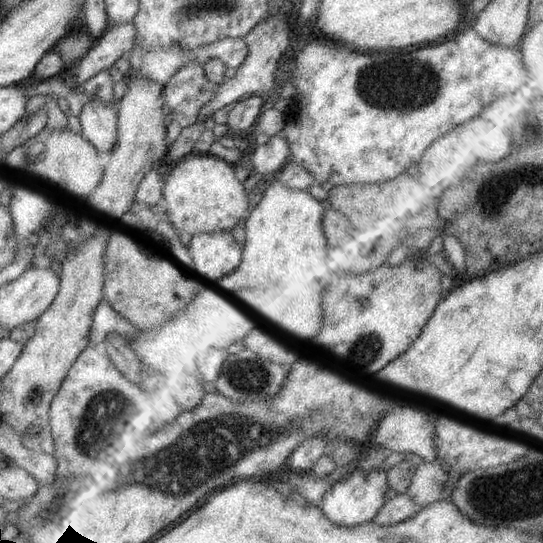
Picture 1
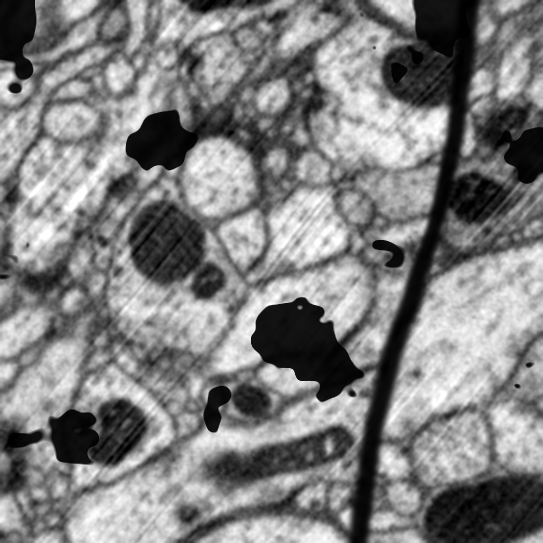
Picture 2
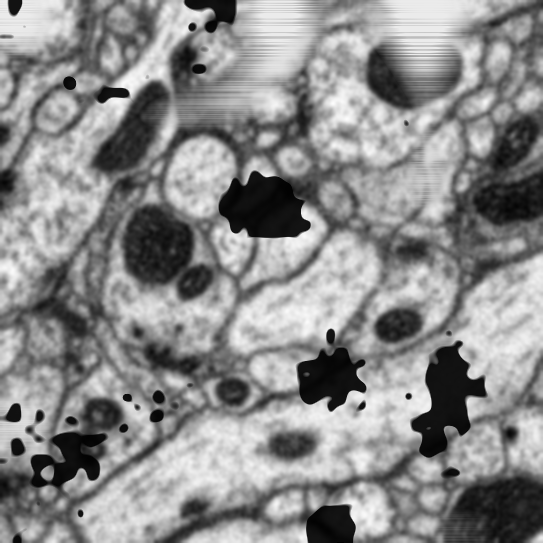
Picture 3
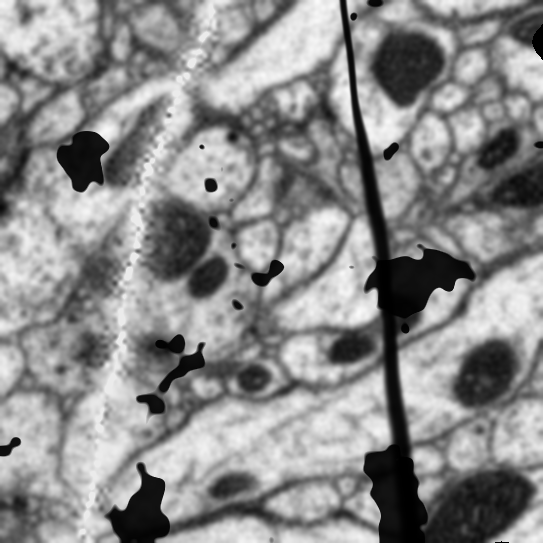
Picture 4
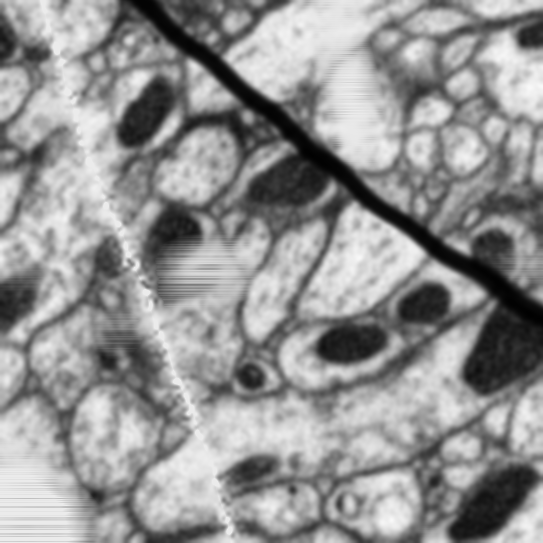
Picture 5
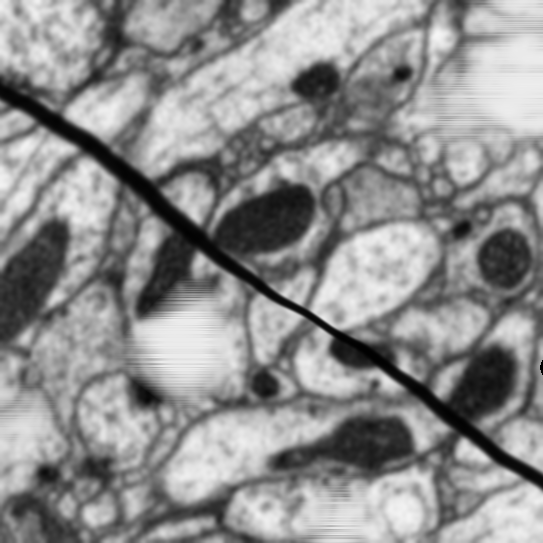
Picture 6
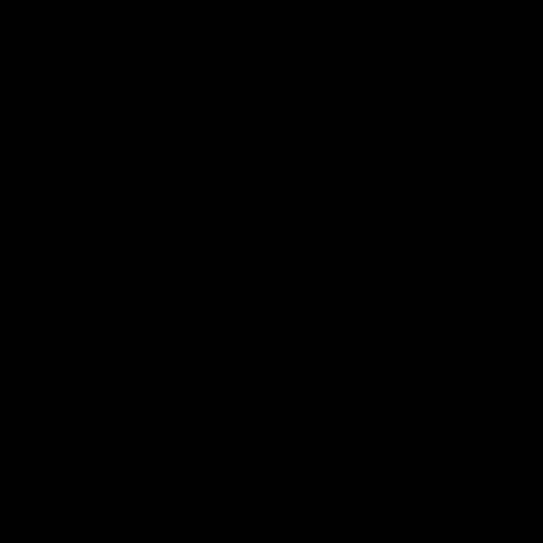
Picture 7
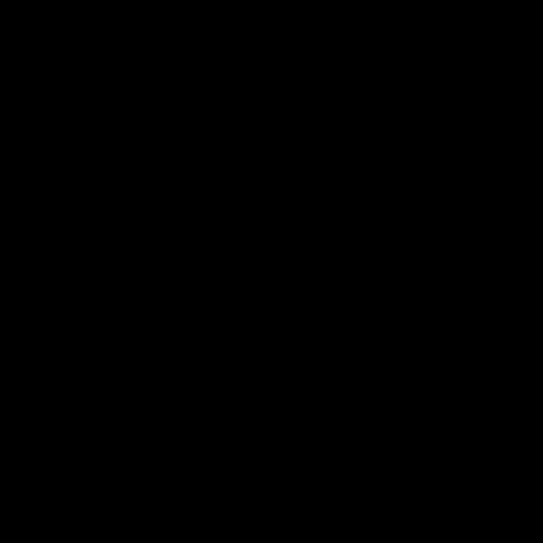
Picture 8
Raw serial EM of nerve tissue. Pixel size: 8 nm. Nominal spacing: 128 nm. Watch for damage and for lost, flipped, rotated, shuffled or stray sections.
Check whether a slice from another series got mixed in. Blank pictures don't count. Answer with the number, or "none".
none

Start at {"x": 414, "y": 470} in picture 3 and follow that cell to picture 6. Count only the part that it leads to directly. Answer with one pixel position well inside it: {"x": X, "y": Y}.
{"x": 470, "y": 449}

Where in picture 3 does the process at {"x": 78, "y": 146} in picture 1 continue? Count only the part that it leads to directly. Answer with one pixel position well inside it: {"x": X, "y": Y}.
{"x": 58, "y": 111}

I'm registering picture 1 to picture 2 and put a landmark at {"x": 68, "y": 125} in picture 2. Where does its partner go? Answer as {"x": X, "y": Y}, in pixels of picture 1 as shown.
{"x": 42, "y": 151}

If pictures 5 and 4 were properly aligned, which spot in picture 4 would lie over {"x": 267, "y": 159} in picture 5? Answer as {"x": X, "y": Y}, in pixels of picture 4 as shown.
{"x": 274, "y": 171}

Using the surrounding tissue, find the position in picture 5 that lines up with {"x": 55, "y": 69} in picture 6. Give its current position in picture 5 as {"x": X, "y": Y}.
{"x": 78, "y": 28}

